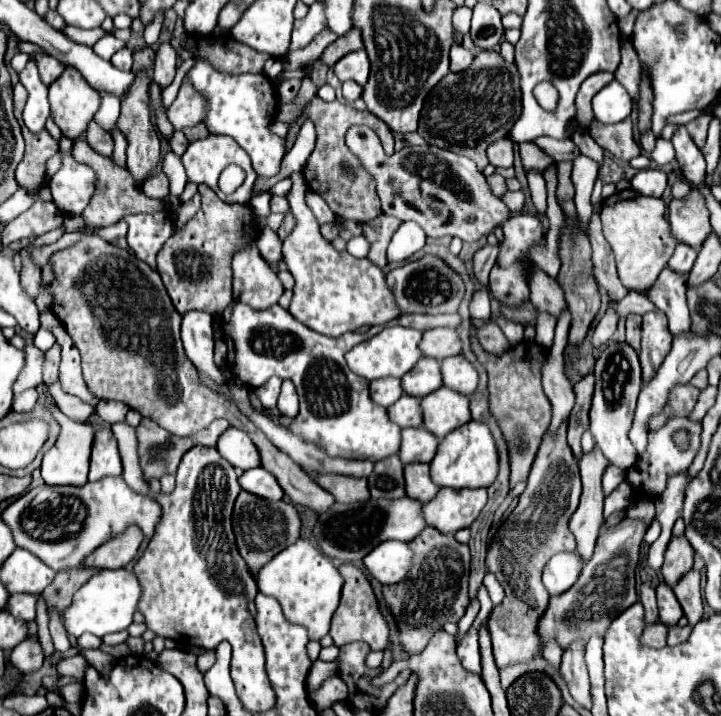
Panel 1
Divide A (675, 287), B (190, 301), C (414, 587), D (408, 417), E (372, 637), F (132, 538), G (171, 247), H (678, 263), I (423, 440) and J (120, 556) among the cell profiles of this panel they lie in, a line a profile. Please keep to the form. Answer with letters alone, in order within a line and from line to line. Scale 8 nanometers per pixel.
A
B G
C
D
E
F J
H
I

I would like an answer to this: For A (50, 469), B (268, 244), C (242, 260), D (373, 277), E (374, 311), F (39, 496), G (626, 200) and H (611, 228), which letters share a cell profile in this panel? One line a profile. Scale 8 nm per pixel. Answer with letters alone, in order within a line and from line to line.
A
B
C
D E
F
G H

